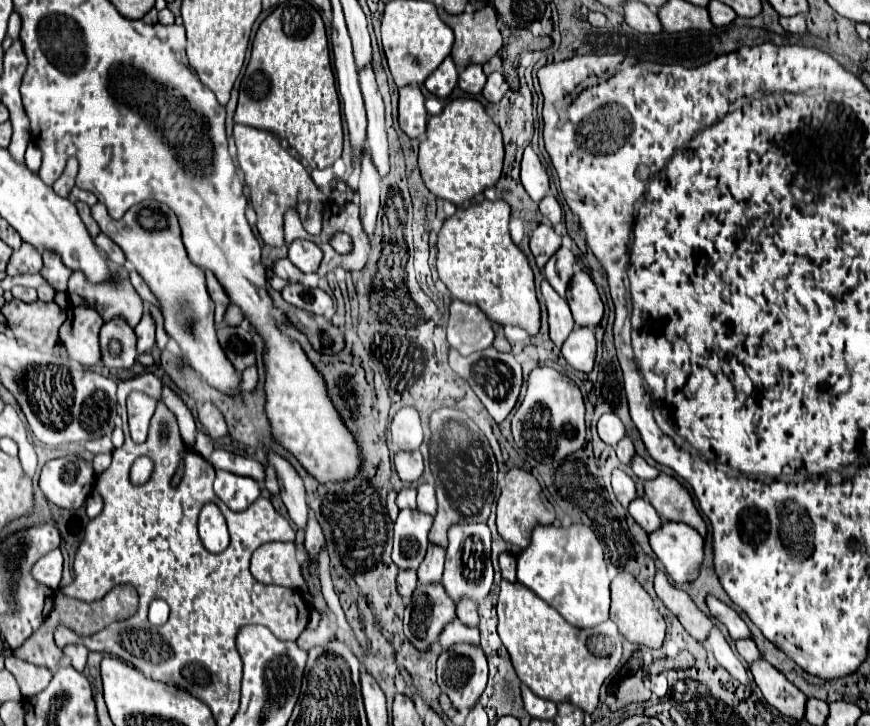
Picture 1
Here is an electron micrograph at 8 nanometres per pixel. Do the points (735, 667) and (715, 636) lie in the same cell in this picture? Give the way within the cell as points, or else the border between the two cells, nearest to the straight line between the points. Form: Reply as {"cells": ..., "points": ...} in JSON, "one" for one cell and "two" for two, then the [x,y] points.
{"cells":"one","points":[[724,652]]}

